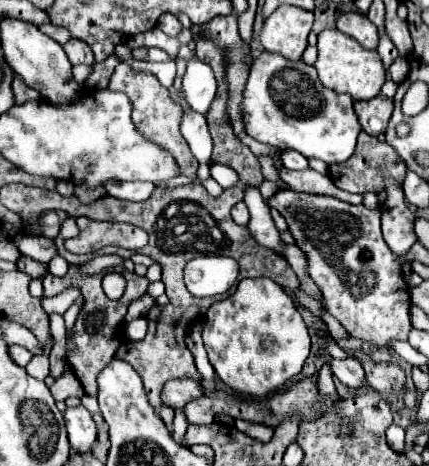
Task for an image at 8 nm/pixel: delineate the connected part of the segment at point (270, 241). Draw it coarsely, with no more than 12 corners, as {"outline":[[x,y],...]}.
{"outline":[[245,188],[249,230],[259,244],[283,256],[281,236],[259,188]]}

